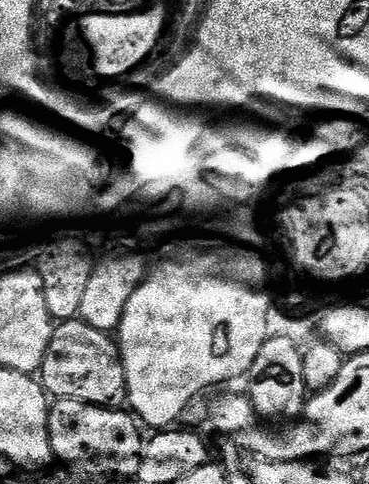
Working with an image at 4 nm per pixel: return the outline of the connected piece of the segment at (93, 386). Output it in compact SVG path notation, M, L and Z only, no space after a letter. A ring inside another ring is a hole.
M82 319L64 321L56 328L43 360L41 384L52 398L60 401L80 401L116 410L127 401L127 376L116 342Z

